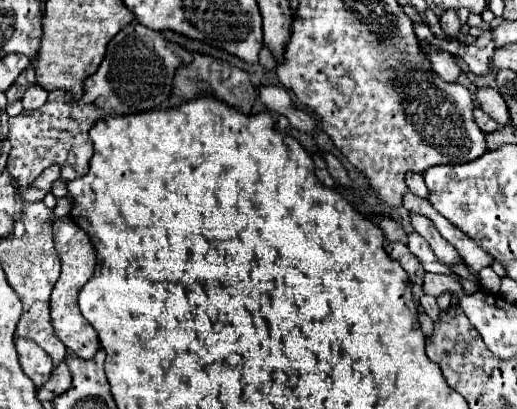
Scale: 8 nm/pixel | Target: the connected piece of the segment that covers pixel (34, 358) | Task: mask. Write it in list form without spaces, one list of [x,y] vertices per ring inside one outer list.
[[[16,339],[16,347],[18,347],[22,371],[40,389],[50,379],[50,373],[52,373],[52,367],[54,367],[50,355],[30,339]]]

